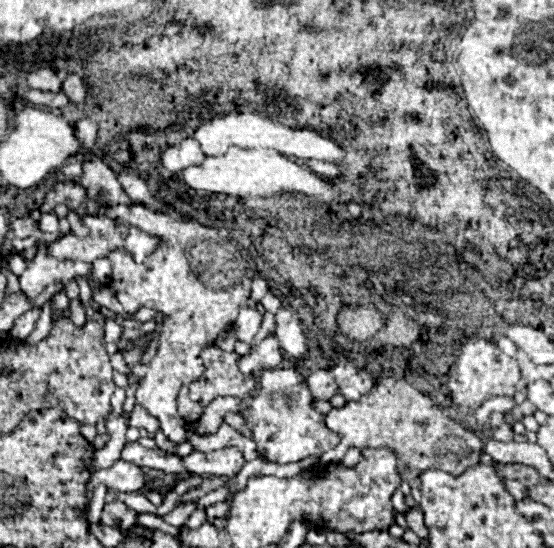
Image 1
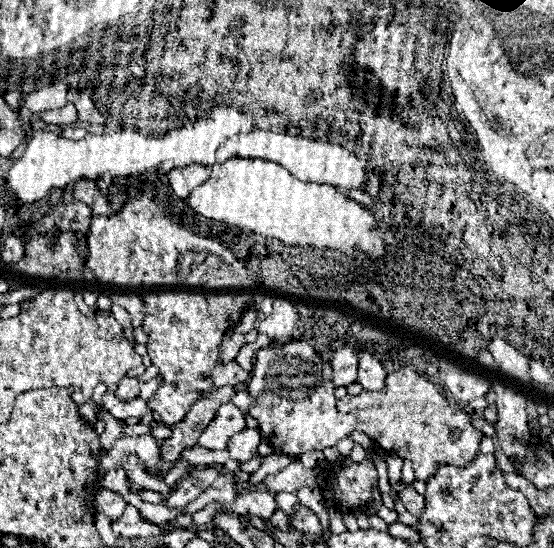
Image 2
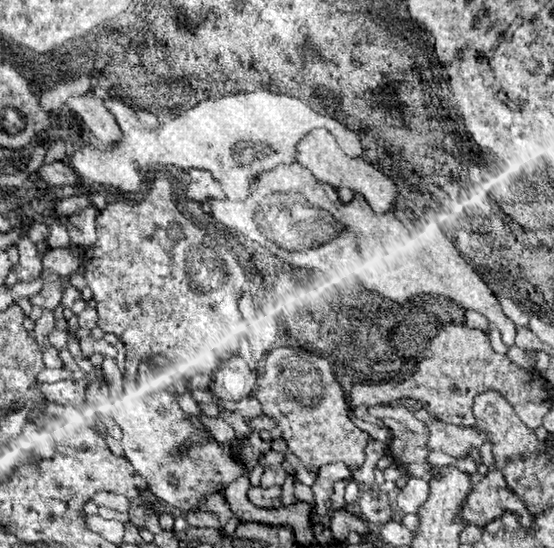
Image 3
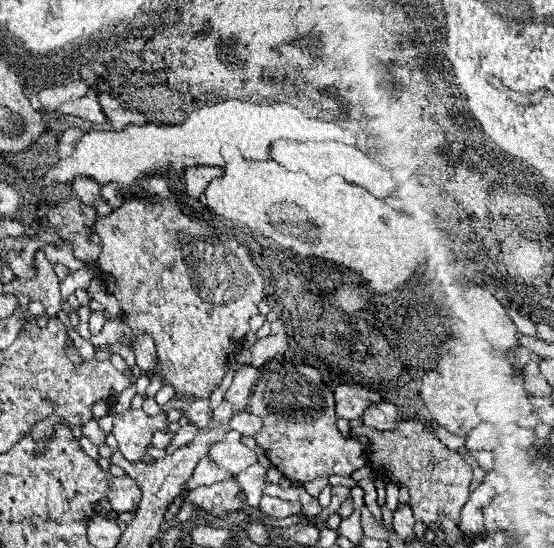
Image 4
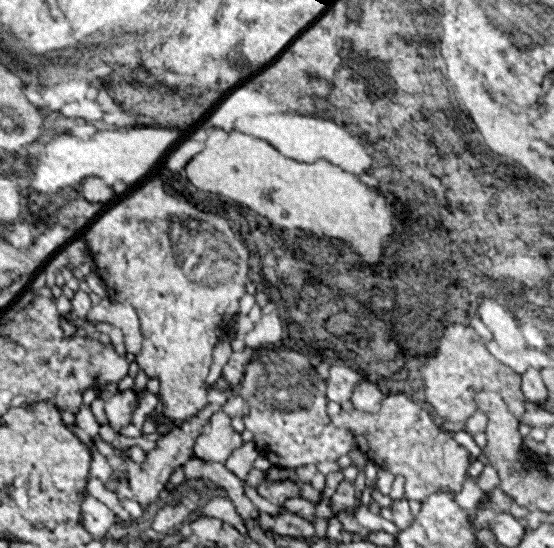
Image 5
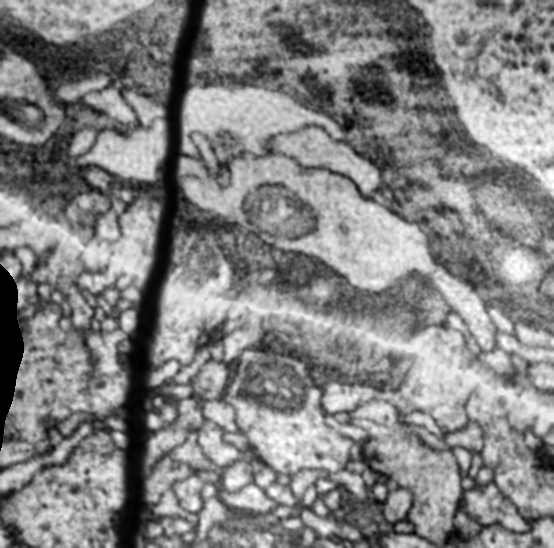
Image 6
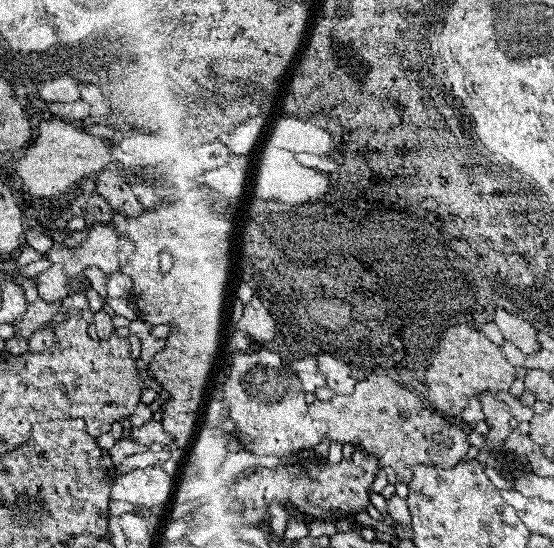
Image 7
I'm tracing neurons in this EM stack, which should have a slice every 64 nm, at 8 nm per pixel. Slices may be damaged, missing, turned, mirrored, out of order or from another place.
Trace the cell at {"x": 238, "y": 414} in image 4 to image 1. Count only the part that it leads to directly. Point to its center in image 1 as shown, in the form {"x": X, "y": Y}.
{"x": 235, "y": 421}

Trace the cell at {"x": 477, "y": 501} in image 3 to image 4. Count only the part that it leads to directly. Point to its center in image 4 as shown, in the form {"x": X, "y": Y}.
{"x": 503, "y": 516}

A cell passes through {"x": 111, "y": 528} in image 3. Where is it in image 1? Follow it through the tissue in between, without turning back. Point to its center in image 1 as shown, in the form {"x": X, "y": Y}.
{"x": 117, "y": 516}

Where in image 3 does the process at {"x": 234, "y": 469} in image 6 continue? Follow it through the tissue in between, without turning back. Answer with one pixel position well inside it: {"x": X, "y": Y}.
{"x": 274, "y": 476}

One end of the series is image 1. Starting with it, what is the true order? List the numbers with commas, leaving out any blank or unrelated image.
1, 7, 2, 5, 4, 6, 3

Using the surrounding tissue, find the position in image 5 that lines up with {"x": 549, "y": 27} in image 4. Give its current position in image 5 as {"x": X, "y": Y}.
{"x": 543, "y": 26}

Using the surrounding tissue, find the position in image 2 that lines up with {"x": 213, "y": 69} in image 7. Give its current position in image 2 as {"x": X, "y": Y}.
{"x": 198, "y": 77}

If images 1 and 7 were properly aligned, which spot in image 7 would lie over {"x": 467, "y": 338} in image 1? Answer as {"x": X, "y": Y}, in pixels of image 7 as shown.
{"x": 455, "y": 329}

